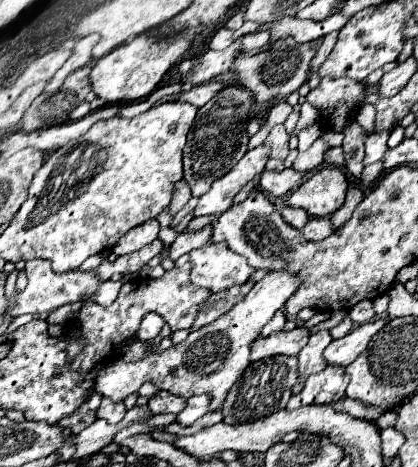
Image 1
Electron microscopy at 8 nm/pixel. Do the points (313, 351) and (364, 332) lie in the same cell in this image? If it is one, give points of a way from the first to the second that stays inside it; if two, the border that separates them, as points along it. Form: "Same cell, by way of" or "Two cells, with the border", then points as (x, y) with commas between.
Two cells, with the border (328, 366), (325, 363), (323, 351), (325, 351), (325, 349), (334, 340)

